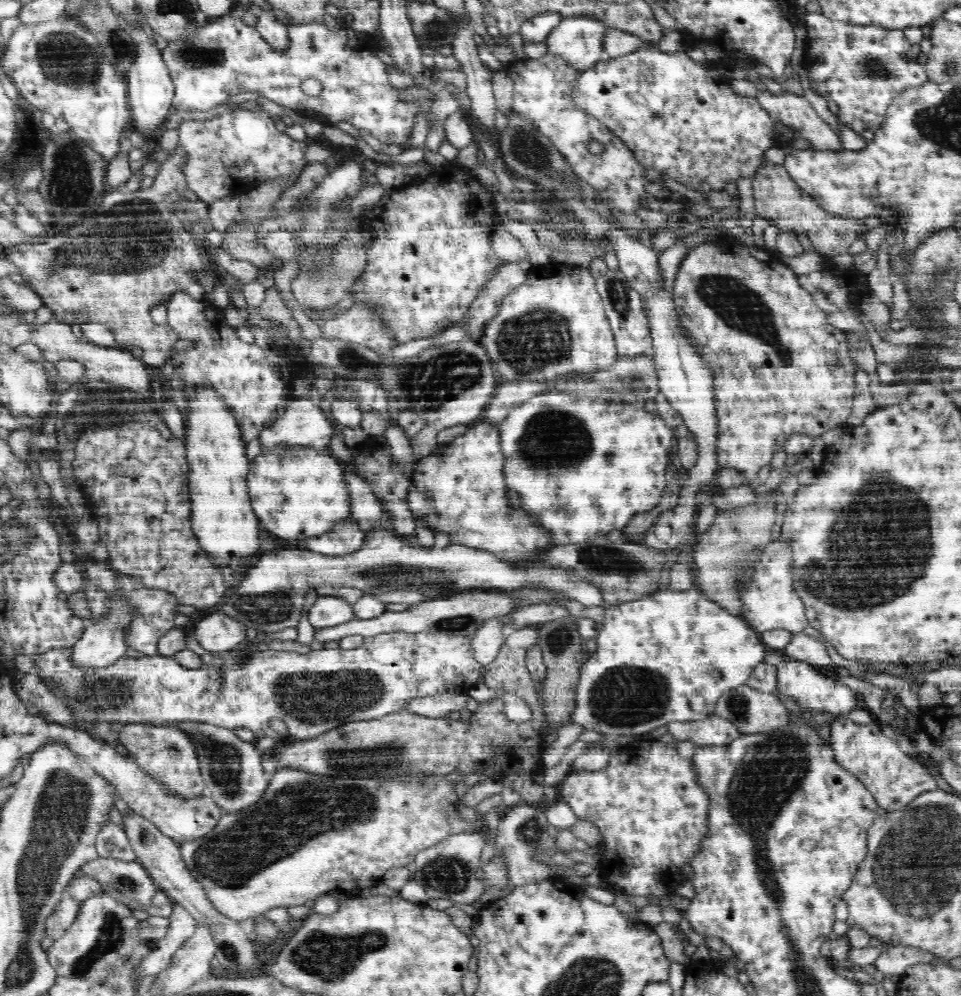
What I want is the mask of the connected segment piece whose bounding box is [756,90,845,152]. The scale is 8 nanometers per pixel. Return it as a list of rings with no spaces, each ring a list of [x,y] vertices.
[[[764,90],[758,91],[756,99],[775,121],[782,121],[790,128],[797,129],[798,137],[807,140],[810,149],[834,152],[845,150],[840,136],[816,114],[814,107],[803,96],[788,91],[774,95]]]

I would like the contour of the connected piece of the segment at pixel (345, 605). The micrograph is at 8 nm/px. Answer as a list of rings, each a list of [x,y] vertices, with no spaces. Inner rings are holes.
[[[318,595],[307,617],[314,629],[324,629],[345,624],[355,618],[353,605],[334,595]]]

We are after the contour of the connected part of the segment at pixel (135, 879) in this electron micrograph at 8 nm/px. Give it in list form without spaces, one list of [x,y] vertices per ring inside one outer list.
[[[96,856],[94,860],[82,864],[77,874],[88,875],[108,891],[125,894],[132,902],[145,908],[150,906],[148,902],[152,902],[160,889],[137,860],[112,860],[110,857]]]

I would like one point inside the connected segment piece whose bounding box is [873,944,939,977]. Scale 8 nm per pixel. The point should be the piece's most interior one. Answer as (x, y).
(897, 959)

